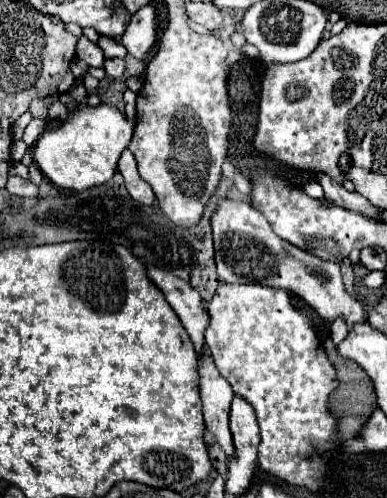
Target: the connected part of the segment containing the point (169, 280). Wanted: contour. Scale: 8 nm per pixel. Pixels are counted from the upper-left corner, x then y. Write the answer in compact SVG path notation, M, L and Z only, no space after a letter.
M144 263L144 265L146 265L146 275L160 287L166 301L170 303L174 313L180 317L196 351L202 353L204 351L204 329L208 327L208 313L200 305L198 291L192 289L186 281L170 275L168 271L150 267L150 263Z

